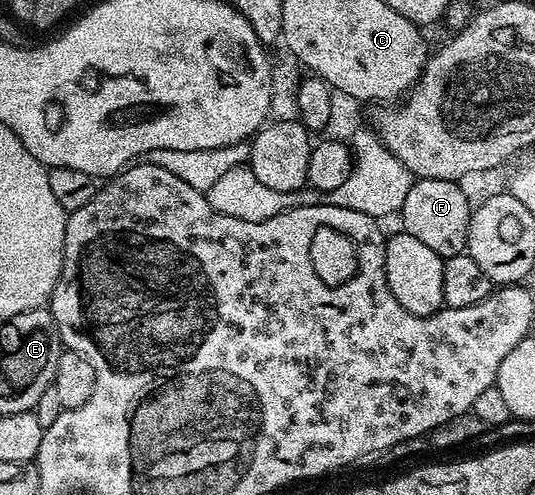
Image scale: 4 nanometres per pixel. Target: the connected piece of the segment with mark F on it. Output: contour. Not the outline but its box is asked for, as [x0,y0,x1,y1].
[398,179,474,259]

